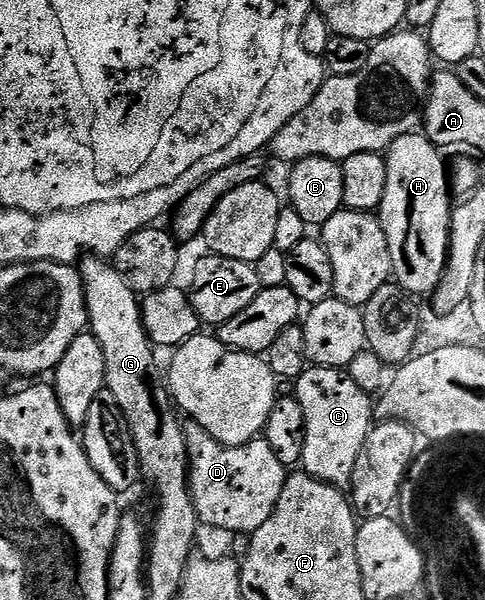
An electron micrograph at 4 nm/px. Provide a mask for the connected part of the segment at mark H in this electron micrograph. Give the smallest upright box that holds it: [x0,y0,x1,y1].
[377,133,453,296]

